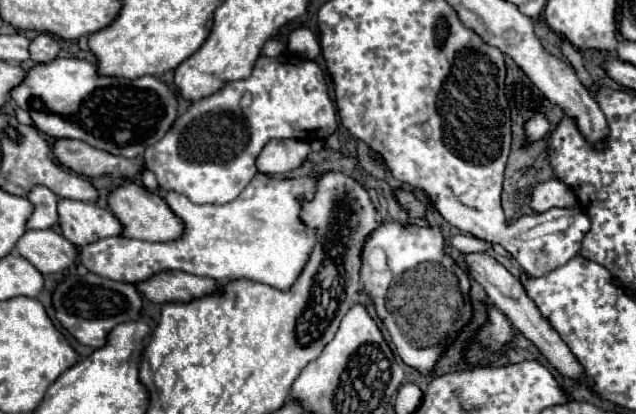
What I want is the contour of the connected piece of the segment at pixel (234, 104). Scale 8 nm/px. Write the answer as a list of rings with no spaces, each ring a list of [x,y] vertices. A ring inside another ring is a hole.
[[[289,53],[269,59],[259,57],[249,79],[227,83],[219,93],[193,101],[191,107],[177,117],[167,135],[157,141],[153,147],[147,147],[143,153],[145,169],[153,171],[161,189],[177,191],[189,197],[193,203],[229,203],[233,201],[257,173],[255,159],[269,139],[301,139],[317,141],[327,139],[337,131],[337,113],[329,97],[329,87],[323,77],[323,71],[315,61],[299,59]],[[245,93],[253,95],[249,109],[239,109],[239,99]]]

